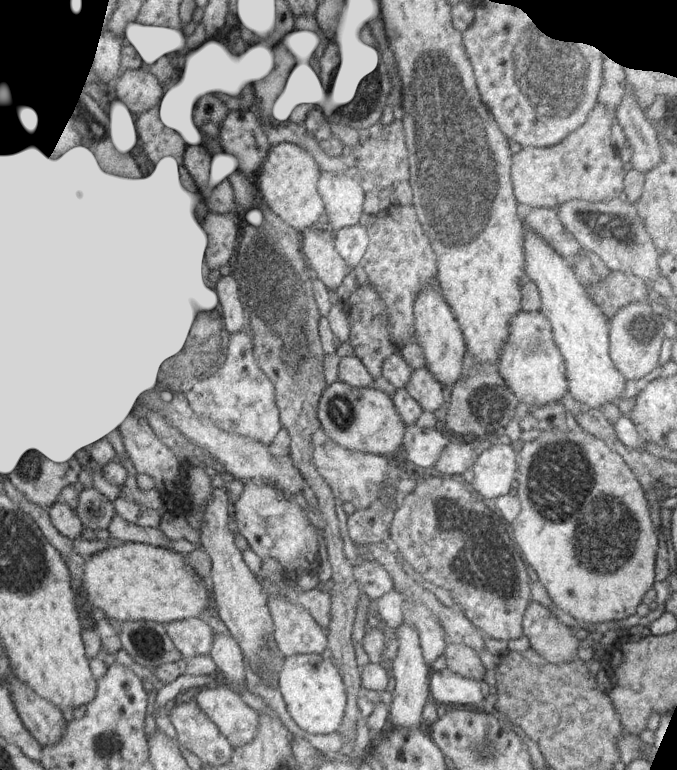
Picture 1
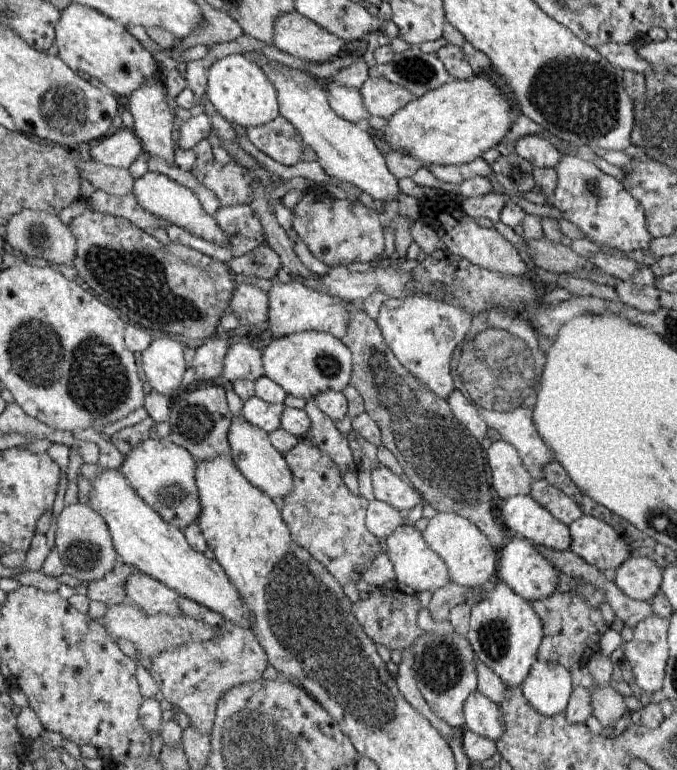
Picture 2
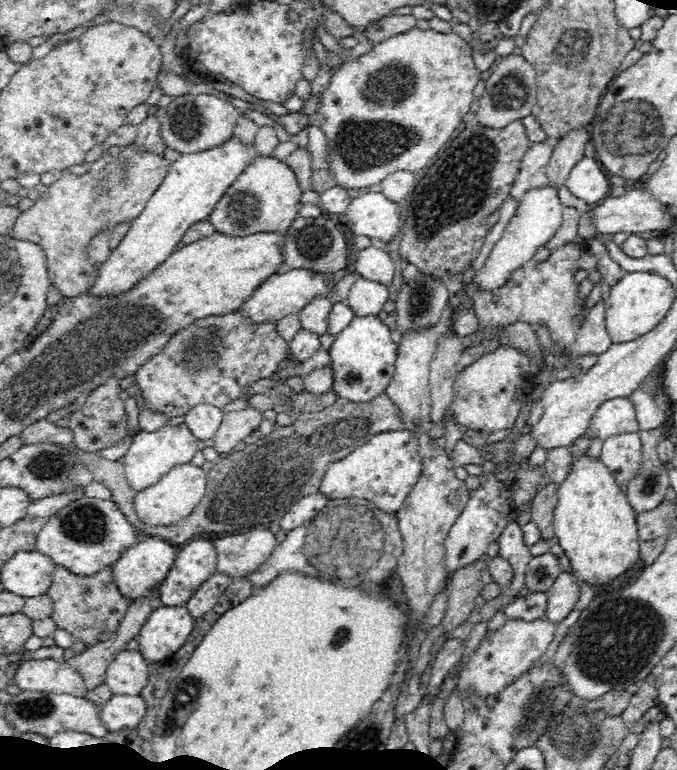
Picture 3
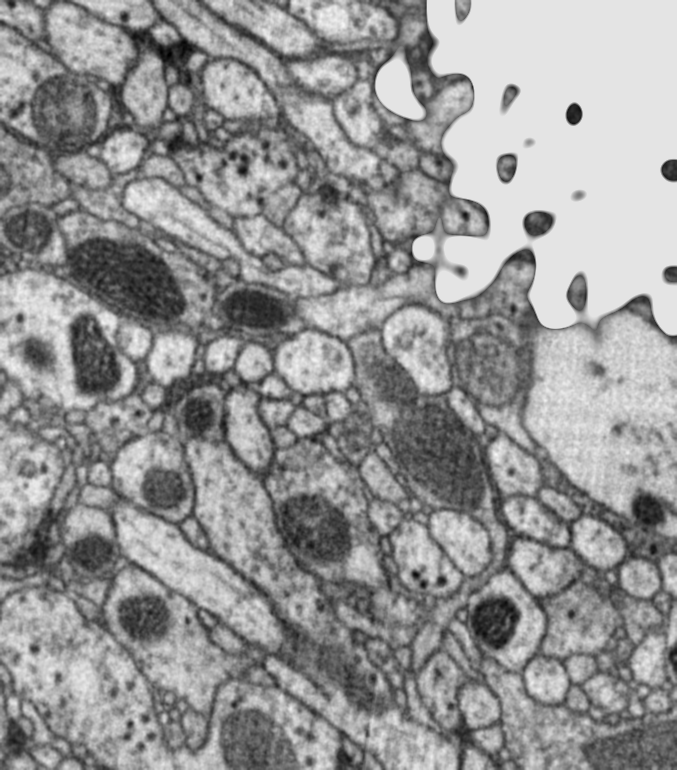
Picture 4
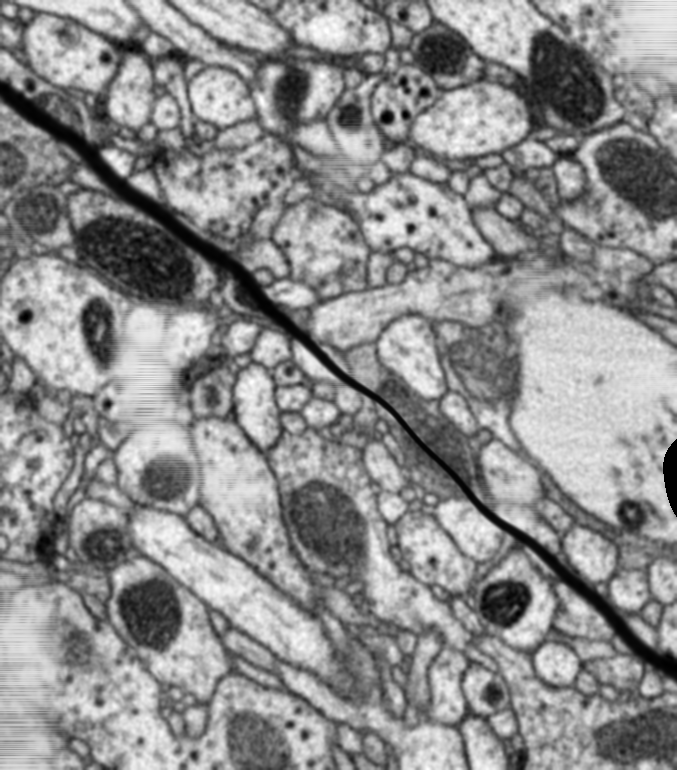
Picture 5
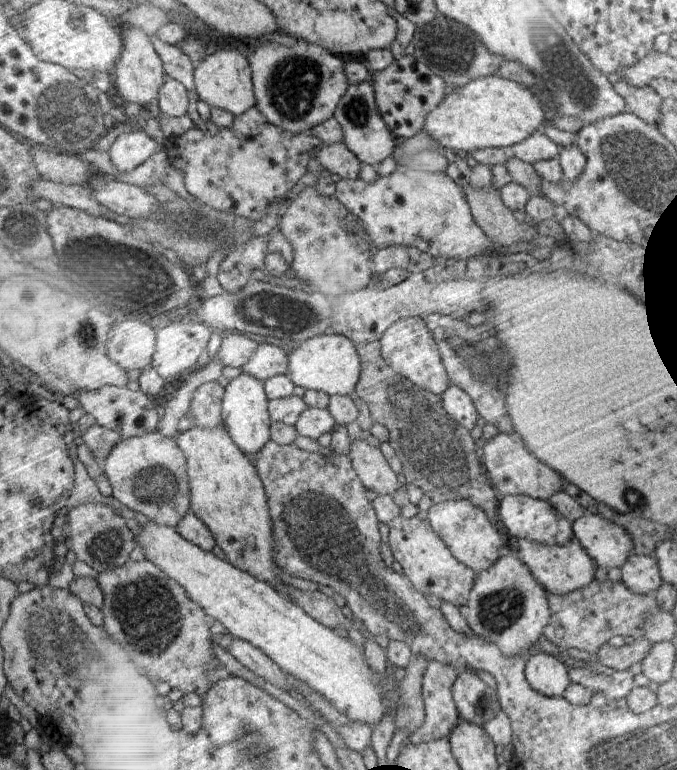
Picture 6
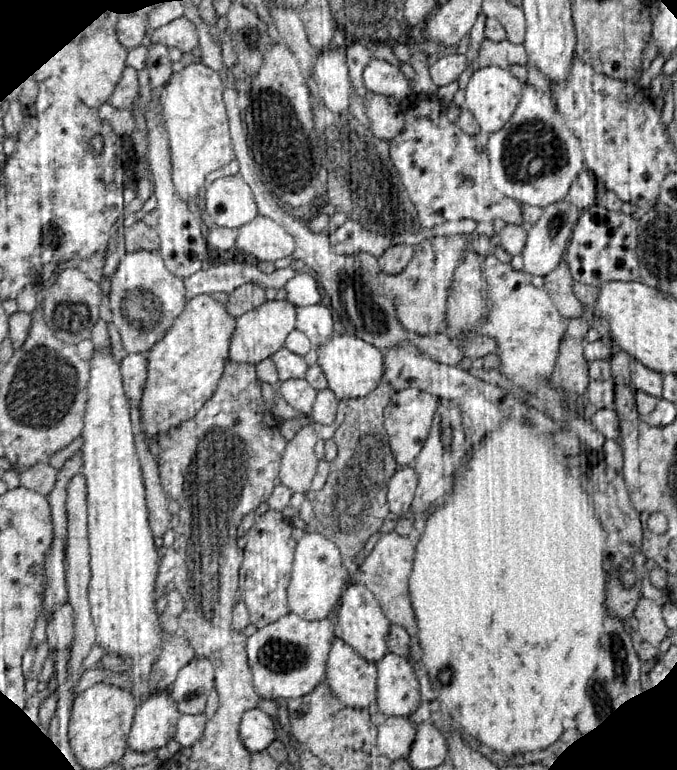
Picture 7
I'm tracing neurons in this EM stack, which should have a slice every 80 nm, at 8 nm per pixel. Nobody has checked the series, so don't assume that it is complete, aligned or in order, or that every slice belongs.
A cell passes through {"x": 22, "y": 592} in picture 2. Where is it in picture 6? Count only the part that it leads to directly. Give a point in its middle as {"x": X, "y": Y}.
{"x": 253, "y": 765}

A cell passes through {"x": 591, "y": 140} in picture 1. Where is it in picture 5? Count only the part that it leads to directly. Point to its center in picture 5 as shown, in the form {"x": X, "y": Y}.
{"x": 168, "y": 627}

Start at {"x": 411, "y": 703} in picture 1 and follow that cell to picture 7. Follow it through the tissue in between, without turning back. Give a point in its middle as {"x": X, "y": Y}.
{"x": 453, "y": 21}

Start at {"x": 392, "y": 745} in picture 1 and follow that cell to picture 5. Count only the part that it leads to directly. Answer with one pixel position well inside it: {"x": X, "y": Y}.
{"x": 65, "y": 53}

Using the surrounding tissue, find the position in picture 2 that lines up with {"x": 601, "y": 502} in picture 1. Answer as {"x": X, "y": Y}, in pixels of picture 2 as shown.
{"x": 51, "y": 379}

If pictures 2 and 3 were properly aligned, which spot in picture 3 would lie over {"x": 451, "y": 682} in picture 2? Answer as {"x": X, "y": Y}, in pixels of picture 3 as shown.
{"x": 35, "y": 478}

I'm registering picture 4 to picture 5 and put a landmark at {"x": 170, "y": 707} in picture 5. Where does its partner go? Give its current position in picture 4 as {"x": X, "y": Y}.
{"x": 168, "y": 710}

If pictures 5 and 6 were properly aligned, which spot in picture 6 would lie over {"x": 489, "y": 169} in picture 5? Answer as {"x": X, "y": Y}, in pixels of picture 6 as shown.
{"x": 494, "y": 163}

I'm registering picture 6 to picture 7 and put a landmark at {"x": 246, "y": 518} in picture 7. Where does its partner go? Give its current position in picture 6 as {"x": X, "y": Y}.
{"x": 379, "y": 542}

